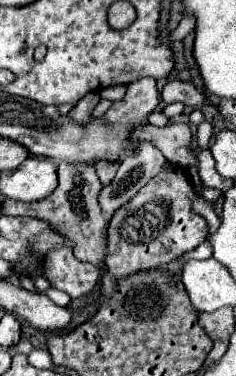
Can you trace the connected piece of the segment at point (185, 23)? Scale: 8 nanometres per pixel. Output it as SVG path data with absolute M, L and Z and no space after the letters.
M185 17L185 19L181 19L179 27L169 35L169 39L171 39L171 41L181 41L187 33L191 33L191 29L193 29L193 19Z

